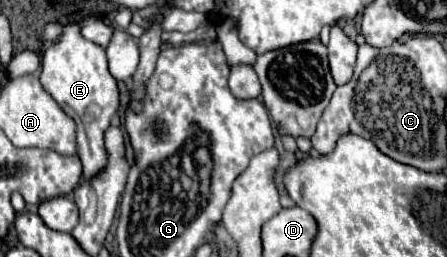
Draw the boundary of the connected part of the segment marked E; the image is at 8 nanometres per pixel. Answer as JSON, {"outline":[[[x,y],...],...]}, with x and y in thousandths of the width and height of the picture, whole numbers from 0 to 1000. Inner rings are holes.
{"outline":[[[174,93],[143,101],[134,163],[116,171],[94,218],[89,327],[125,405],[166,459],[174,490],[174,607],[188,646],[188,693],[206,693],[215,661],[233,654],[233,506],[246,490],[246,467],[264,428],[264,335],[242,272],[233,187],[188,156]]]}

